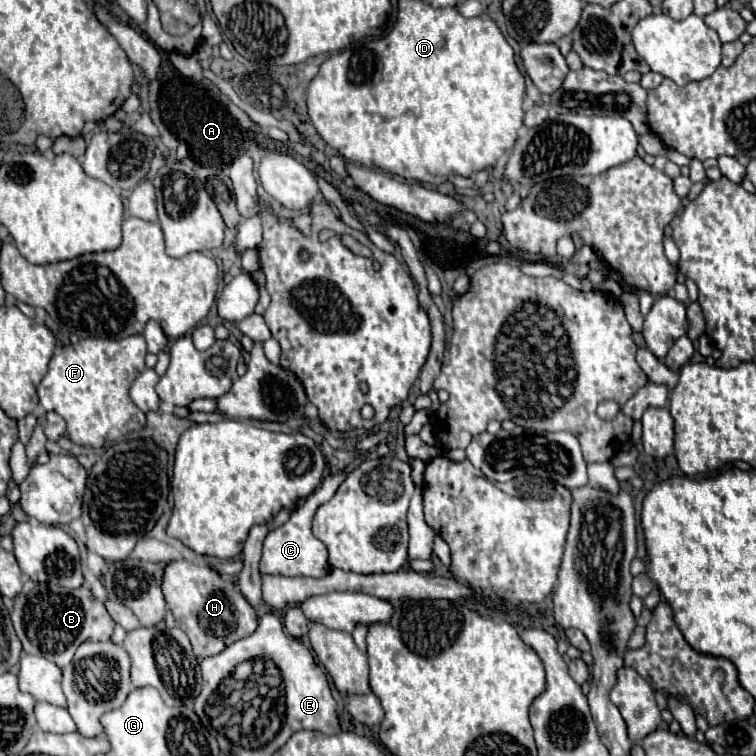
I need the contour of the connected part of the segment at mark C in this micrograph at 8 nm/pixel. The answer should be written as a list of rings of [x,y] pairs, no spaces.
[[[338,471],[334,475],[328,475],[324,481],[322,481],[322,487],[318,487],[294,513],[292,517],[278,529],[270,531],[264,539],[264,547],[262,547],[262,561],[260,561],[260,573],[262,575],[282,575],[282,577],[314,577],[314,579],[320,579],[324,577],[328,571],[330,571],[330,565],[328,565],[328,553],[326,553],[326,547],[322,541],[318,541],[312,531],[310,531],[310,525],[312,525],[312,517],[314,517],[314,511],[330,501],[336,493],[336,489],[340,487],[340,483],[346,479],[346,471]]]

